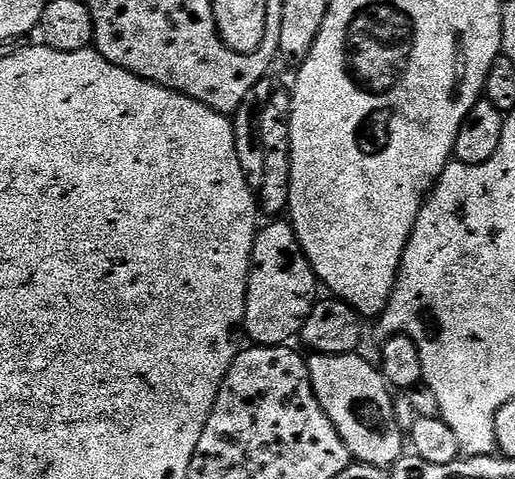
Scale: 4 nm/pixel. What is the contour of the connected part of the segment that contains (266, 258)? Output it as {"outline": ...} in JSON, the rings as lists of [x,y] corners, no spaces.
{"outline":[[[271,221],[271,223],[266,227],[266,225],[260,226],[258,228],[255,244],[253,245],[253,253],[251,254],[251,272],[247,278],[247,304],[245,305],[245,317],[243,318],[242,330],[251,338],[250,342],[252,344],[258,345],[260,347],[282,347],[284,345],[290,344],[292,342],[291,338],[298,336],[302,332],[305,321],[309,317],[309,313],[315,308],[317,302],[317,296],[321,291],[321,284],[318,279],[315,278],[315,270],[309,265],[309,261],[305,257],[305,253],[301,249],[299,244],[299,238],[295,232],[295,228],[291,226],[290,222],[287,221]]]}

